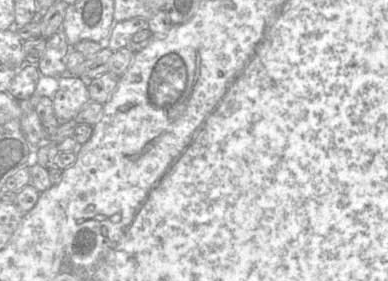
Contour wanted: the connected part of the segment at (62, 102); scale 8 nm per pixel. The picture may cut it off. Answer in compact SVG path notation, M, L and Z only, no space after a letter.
M66 73L58 78L58 89L54 95L53 107L59 125L74 120L89 101L87 80Z

